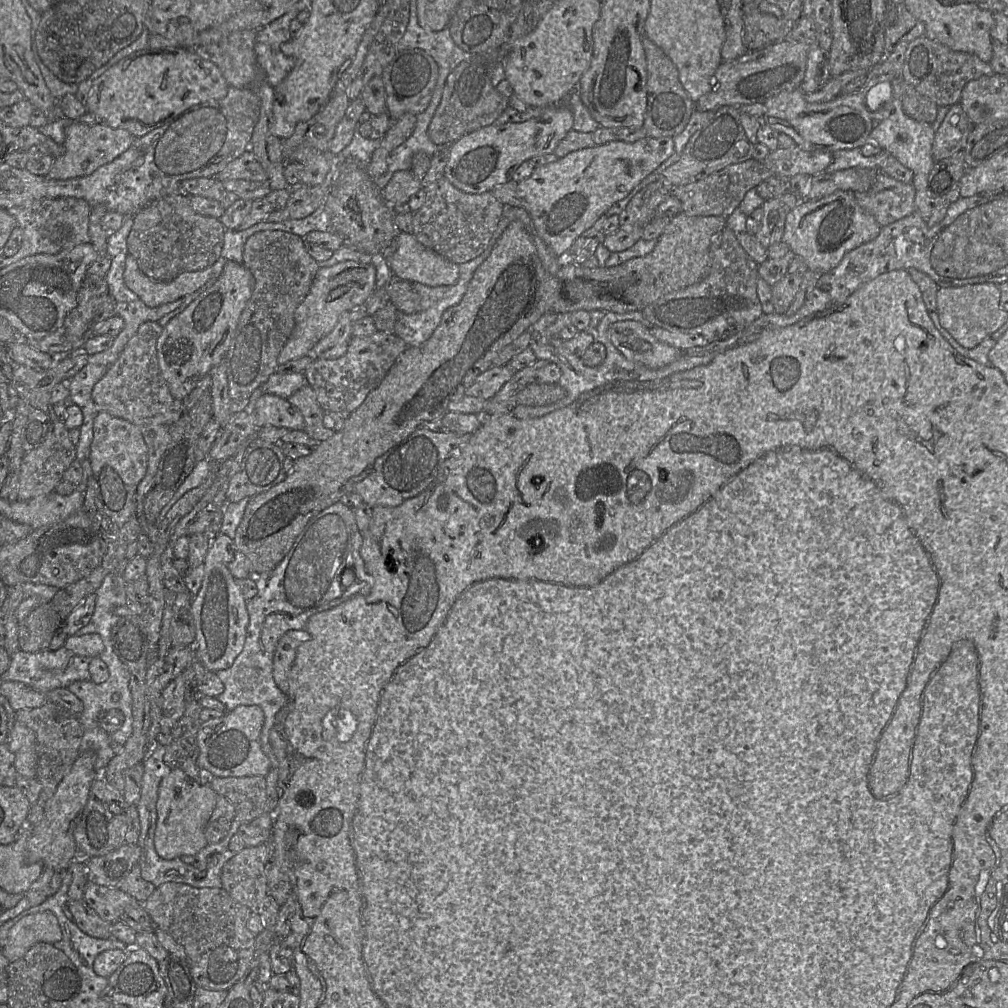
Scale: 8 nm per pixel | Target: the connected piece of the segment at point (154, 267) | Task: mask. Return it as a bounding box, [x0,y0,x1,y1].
[127,195,226,282]

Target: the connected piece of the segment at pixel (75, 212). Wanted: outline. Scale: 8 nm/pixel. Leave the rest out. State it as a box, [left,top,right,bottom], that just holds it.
[37,197,91,249]

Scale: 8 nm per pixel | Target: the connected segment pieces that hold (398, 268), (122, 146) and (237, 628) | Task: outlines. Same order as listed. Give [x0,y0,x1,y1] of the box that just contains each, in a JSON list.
[[388,232,459,287],[46,121,135,180],[193,533,249,672]]

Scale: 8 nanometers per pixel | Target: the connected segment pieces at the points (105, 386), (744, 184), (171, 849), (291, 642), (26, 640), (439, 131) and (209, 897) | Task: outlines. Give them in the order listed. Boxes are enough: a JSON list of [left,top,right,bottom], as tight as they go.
[[93,322,183,545],[672,159,774,218],[154,769,218,860],[273,629,311,695],[18,566,110,653],[428,41,511,146],[168,883,257,991]]

